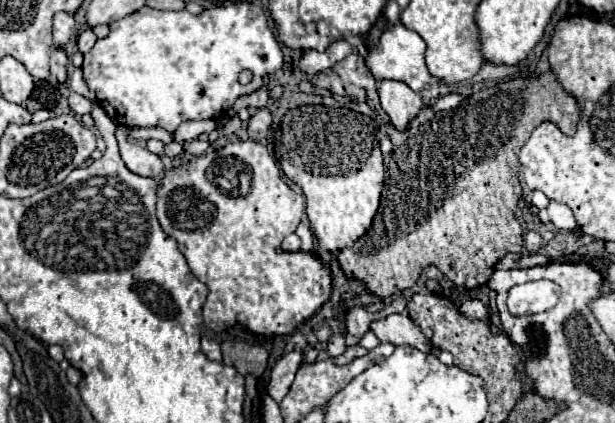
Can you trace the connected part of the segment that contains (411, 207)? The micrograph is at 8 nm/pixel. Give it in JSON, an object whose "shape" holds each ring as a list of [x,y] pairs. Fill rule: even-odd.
{"shape":[[[549,70],[539,76],[521,76],[497,82],[489,88],[481,88],[465,96],[457,108],[437,112],[427,124],[417,128],[413,138],[411,132],[397,132],[387,128],[389,136],[393,134],[391,162],[395,168],[385,168],[381,208],[367,236],[355,242],[353,248],[341,250],[339,264],[343,272],[351,278],[361,278],[367,288],[381,298],[389,298],[411,288],[417,282],[421,270],[431,264],[449,276],[455,286],[467,284],[467,290],[471,290],[487,284],[495,264],[505,254],[523,250],[523,228],[515,218],[515,208],[523,194],[517,164],[521,146],[529,140],[531,132],[547,120],[555,122],[563,134],[573,136],[579,118],[581,108],[575,96],[565,92],[557,76]]]}

